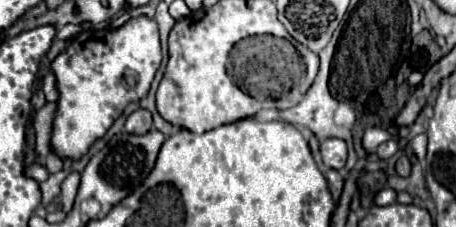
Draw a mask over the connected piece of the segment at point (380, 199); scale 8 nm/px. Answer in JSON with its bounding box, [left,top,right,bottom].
[375,188,397,206]

